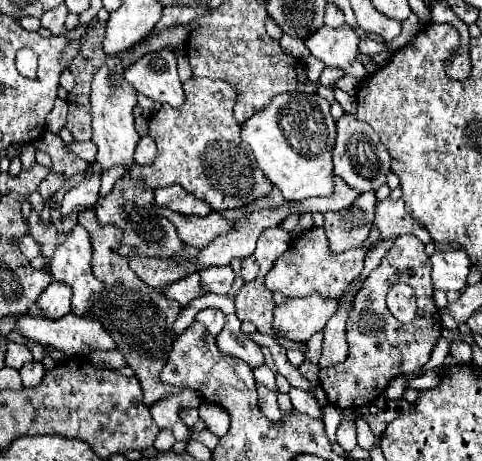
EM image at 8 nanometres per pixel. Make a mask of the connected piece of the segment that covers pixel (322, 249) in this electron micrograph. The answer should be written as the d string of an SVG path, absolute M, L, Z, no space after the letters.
M313 227L303 235L295 237L291 247L285 251L285 255L281 255L275 261L271 271L265 275L265 287L271 293L283 293L285 297L305 297L317 291L329 299L337 299L343 295L345 287L363 271L365 259L371 251L373 247L361 243L349 251L333 255L333 251L329 251L329 239L325 235L325 229Z

